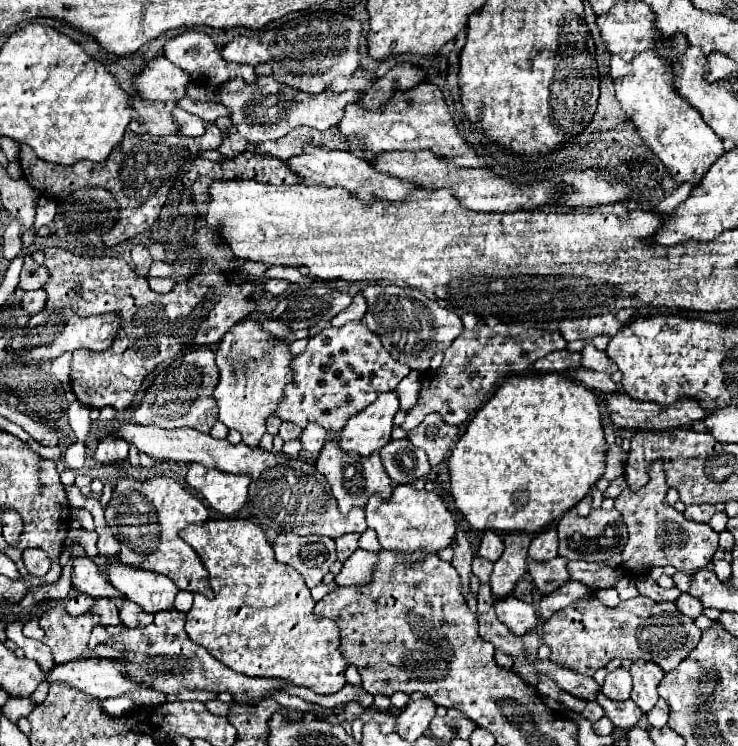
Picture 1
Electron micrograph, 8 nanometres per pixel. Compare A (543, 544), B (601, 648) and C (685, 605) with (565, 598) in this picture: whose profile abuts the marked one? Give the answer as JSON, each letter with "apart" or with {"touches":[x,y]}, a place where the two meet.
{"A":"apart","B":{"touches":[566,606]},"C":"apart"}

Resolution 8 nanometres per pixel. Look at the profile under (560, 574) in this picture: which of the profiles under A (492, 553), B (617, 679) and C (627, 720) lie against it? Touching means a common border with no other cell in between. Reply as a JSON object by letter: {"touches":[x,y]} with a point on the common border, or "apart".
{"A":"apart","B":"apart","C":"apart"}

